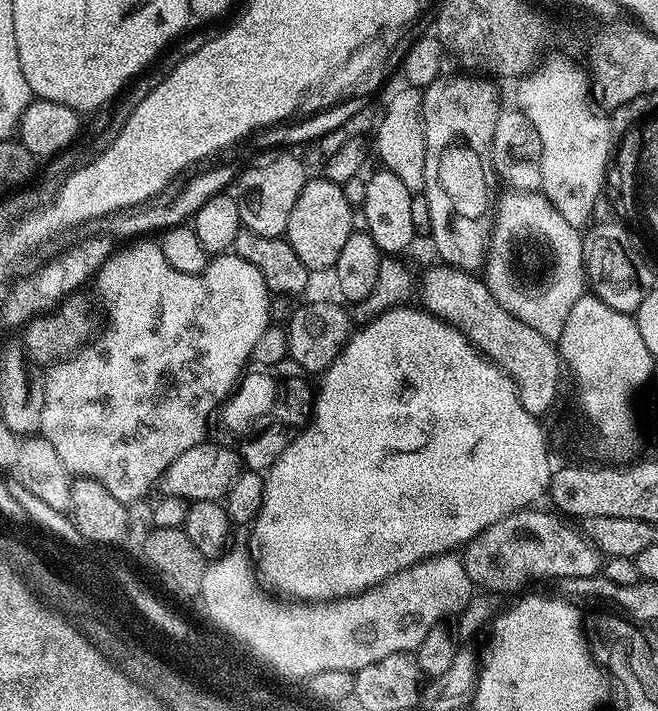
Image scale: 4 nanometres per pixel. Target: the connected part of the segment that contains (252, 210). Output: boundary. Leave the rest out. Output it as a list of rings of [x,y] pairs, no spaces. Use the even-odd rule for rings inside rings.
[[[276,156],[257,168],[241,171],[234,184],[234,195],[240,202],[241,225],[266,238],[283,237],[292,223],[290,210],[294,210],[294,202],[298,202],[298,194],[302,194],[302,186],[308,179],[310,172],[296,156]]]

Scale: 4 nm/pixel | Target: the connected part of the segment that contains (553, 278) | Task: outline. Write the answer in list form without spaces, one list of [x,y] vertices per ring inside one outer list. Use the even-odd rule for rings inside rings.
[[[505,191],[505,196],[498,200],[498,209],[494,214],[494,229],[490,245],[489,258],[482,279],[488,289],[522,322],[535,324],[549,340],[559,341],[562,326],[578,298],[586,292],[586,269],[584,267],[584,236],[581,229],[570,226],[556,207],[542,194],[535,192]],[[529,248],[545,264],[541,272],[529,278],[528,284],[520,277],[520,267],[524,260],[520,251]],[[532,288],[548,288],[548,305],[543,308],[536,301]]]

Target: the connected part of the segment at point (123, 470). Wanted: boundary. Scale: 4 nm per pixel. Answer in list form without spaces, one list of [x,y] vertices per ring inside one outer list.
[[[140,238],[135,242],[125,243],[117,247],[109,259],[101,266],[99,272],[94,277],[94,283],[100,287],[100,292],[104,295],[104,300],[108,303],[108,329],[91,343],[80,349],[74,356],[69,356],[67,360],[60,361],[59,364],[51,365],[48,372],[42,376],[44,385],[44,405],[42,406],[42,422],[40,432],[58,450],[58,458],[66,465],[66,470],[72,473],[73,477],[86,480],[96,480],[114,498],[118,498],[125,506],[132,506],[135,500],[140,500],[148,491],[153,491],[154,485],[159,481],[161,474],[186,450],[194,446],[205,443],[208,432],[208,419],[212,416],[212,411],[219,409],[228,398],[229,394],[236,388],[242,373],[252,358],[252,351],[262,338],[262,334],[270,327],[268,320],[268,300],[270,293],[266,282],[262,282],[262,274],[258,274],[258,266],[250,266],[246,258],[235,254],[216,254],[211,257],[204,272],[198,274],[182,274],[162,258],[162,250],[159,243],[152,238]]]

